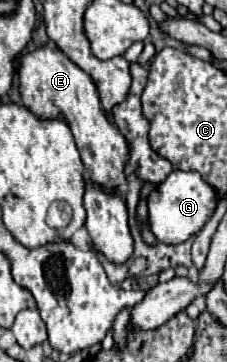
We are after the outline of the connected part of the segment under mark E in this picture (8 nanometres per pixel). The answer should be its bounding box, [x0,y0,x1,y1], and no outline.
[16,44,128,190]

